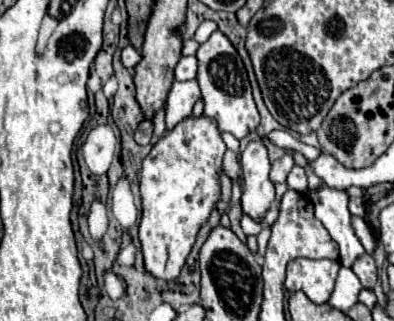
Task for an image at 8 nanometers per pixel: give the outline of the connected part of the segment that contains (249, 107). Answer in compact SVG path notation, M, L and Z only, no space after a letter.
M214 31L210 39L200 45L196 57L198 57L198 83L204 99L204 115L214 117L218 121L220 131L232 133L236 139L244 139L250 131L254 131L260 125L260 115L238 51L222 31Z

